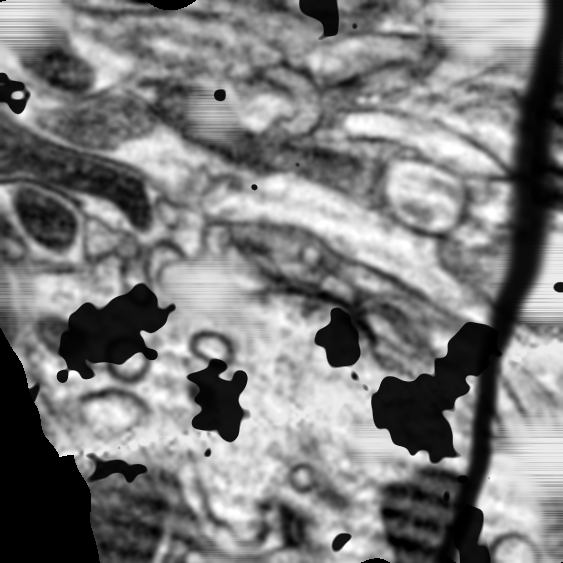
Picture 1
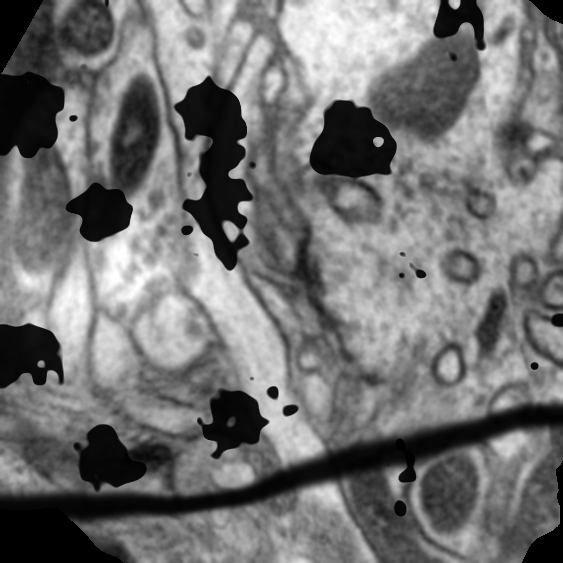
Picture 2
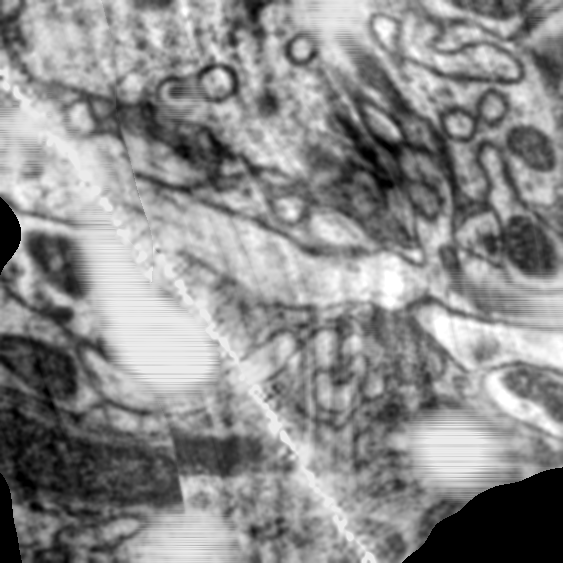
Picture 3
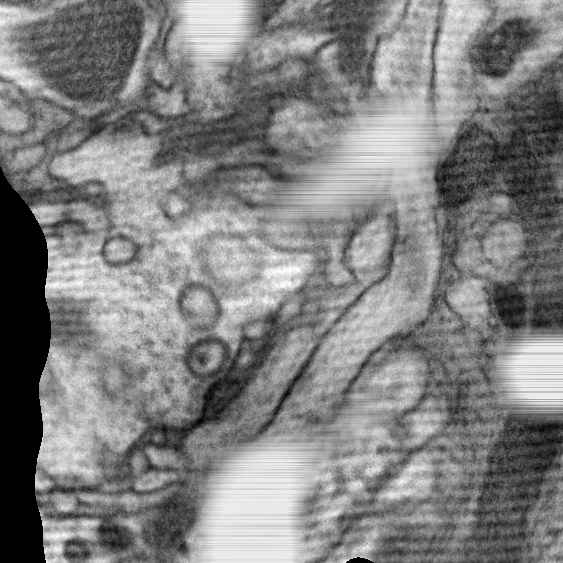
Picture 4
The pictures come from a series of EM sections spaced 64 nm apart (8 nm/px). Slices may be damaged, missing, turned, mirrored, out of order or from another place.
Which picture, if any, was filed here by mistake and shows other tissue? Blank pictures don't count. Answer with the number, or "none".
none

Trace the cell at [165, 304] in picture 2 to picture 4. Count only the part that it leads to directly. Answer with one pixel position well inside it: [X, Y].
[386, 387]

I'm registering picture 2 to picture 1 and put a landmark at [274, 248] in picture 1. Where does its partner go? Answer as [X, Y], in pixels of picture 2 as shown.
[322, 395]

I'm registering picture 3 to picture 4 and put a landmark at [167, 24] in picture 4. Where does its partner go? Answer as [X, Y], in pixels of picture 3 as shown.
[514, 49]

